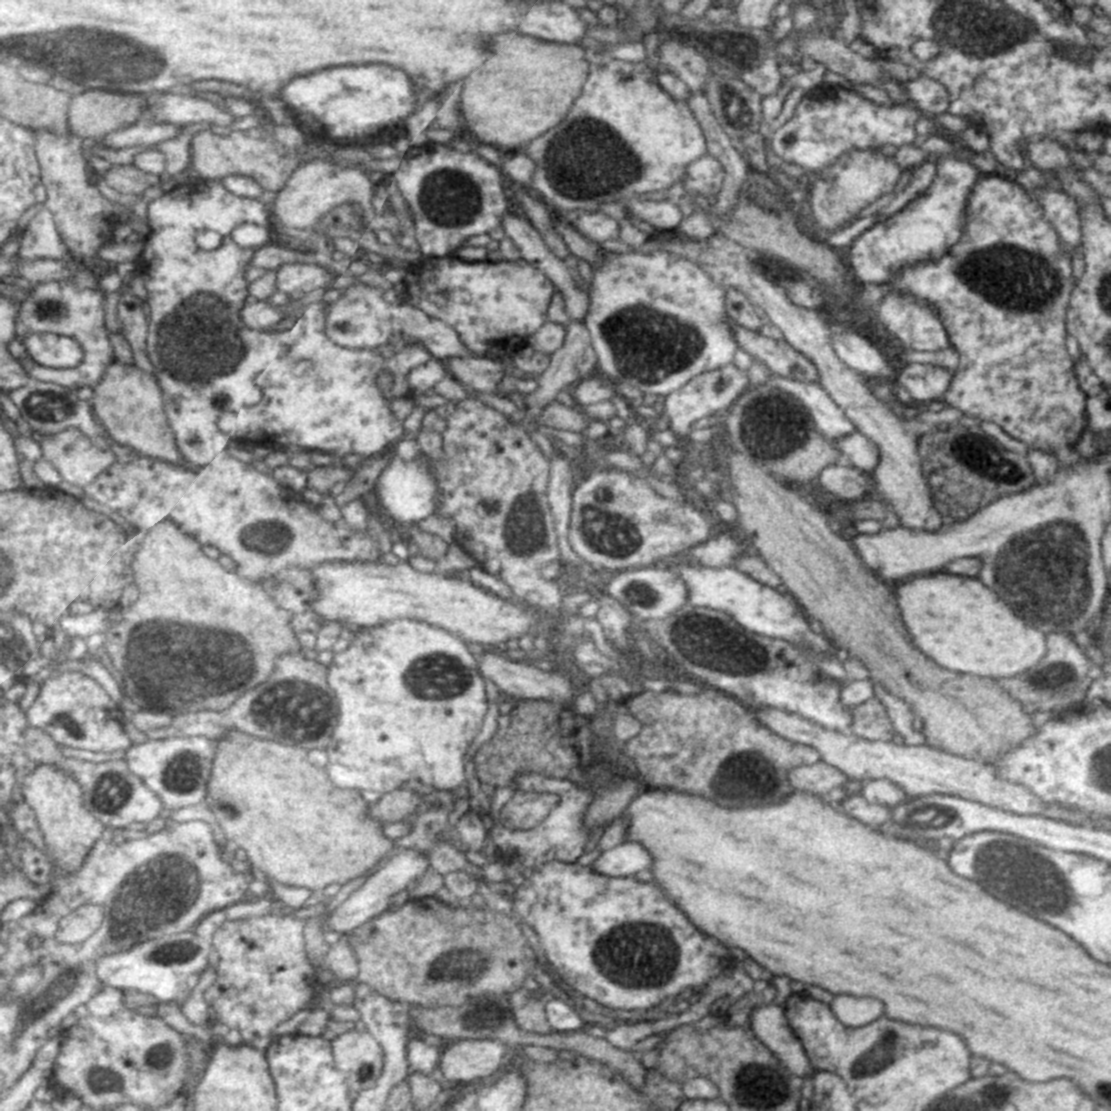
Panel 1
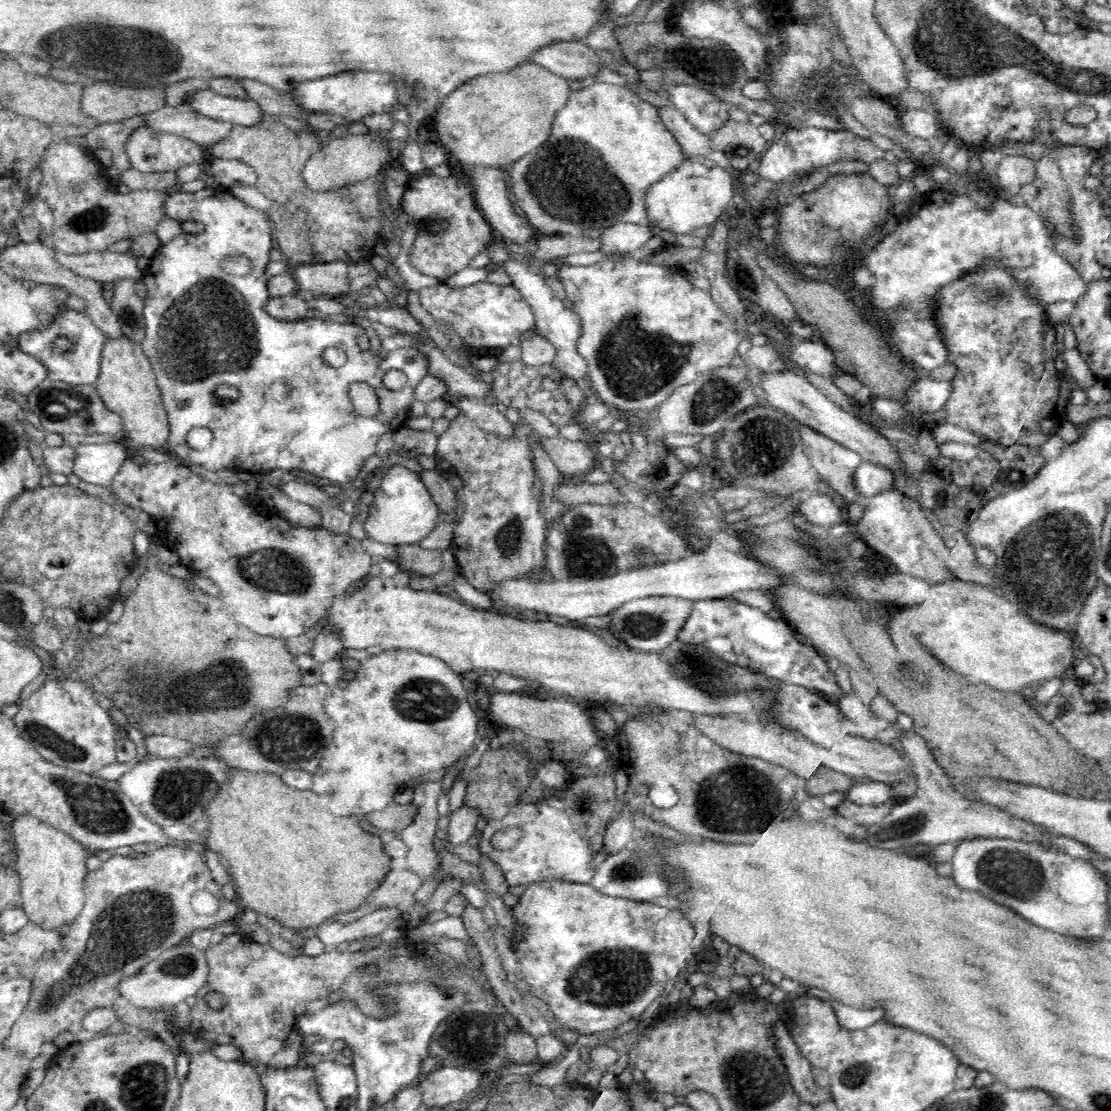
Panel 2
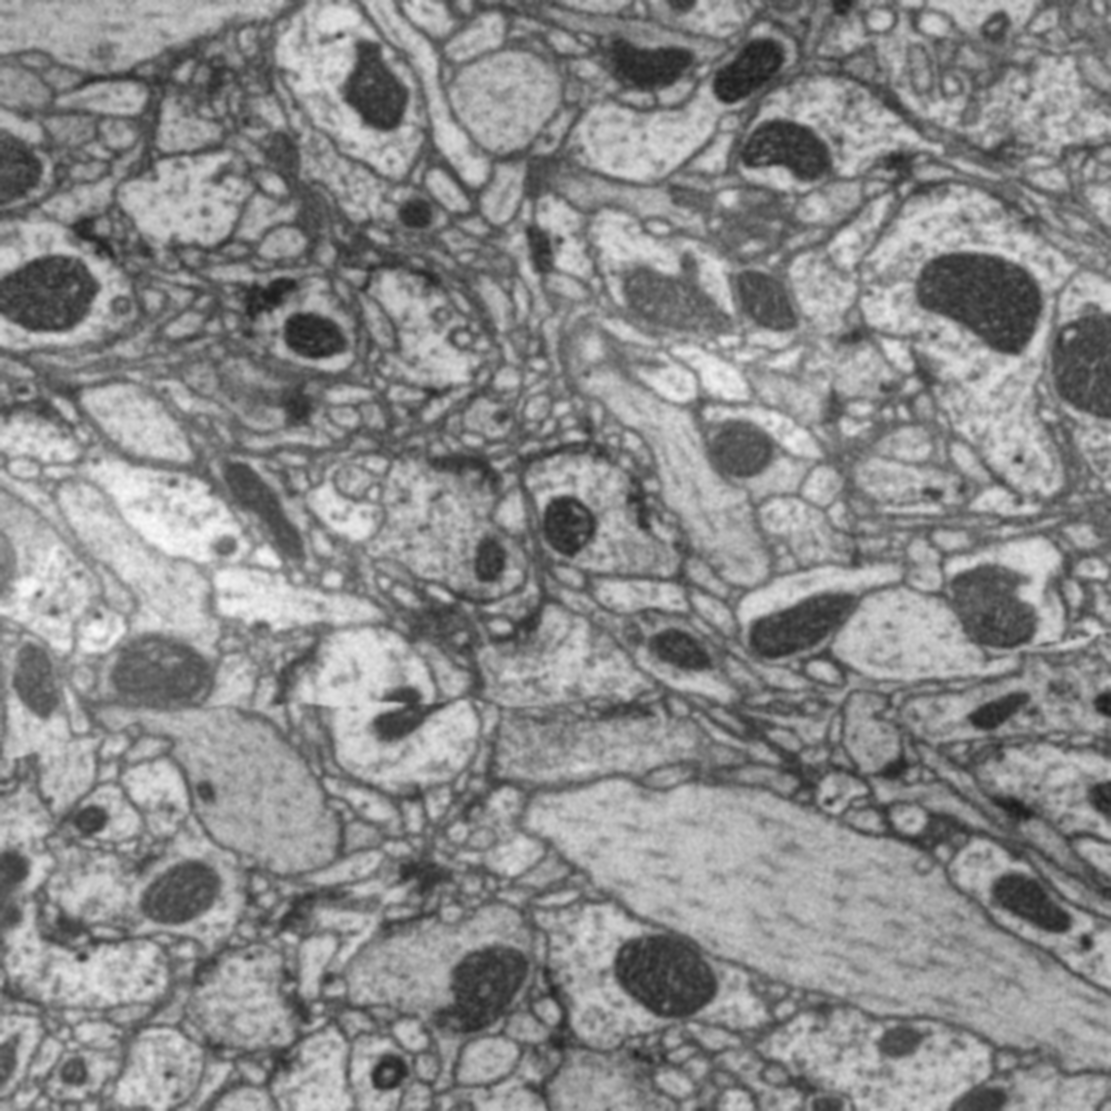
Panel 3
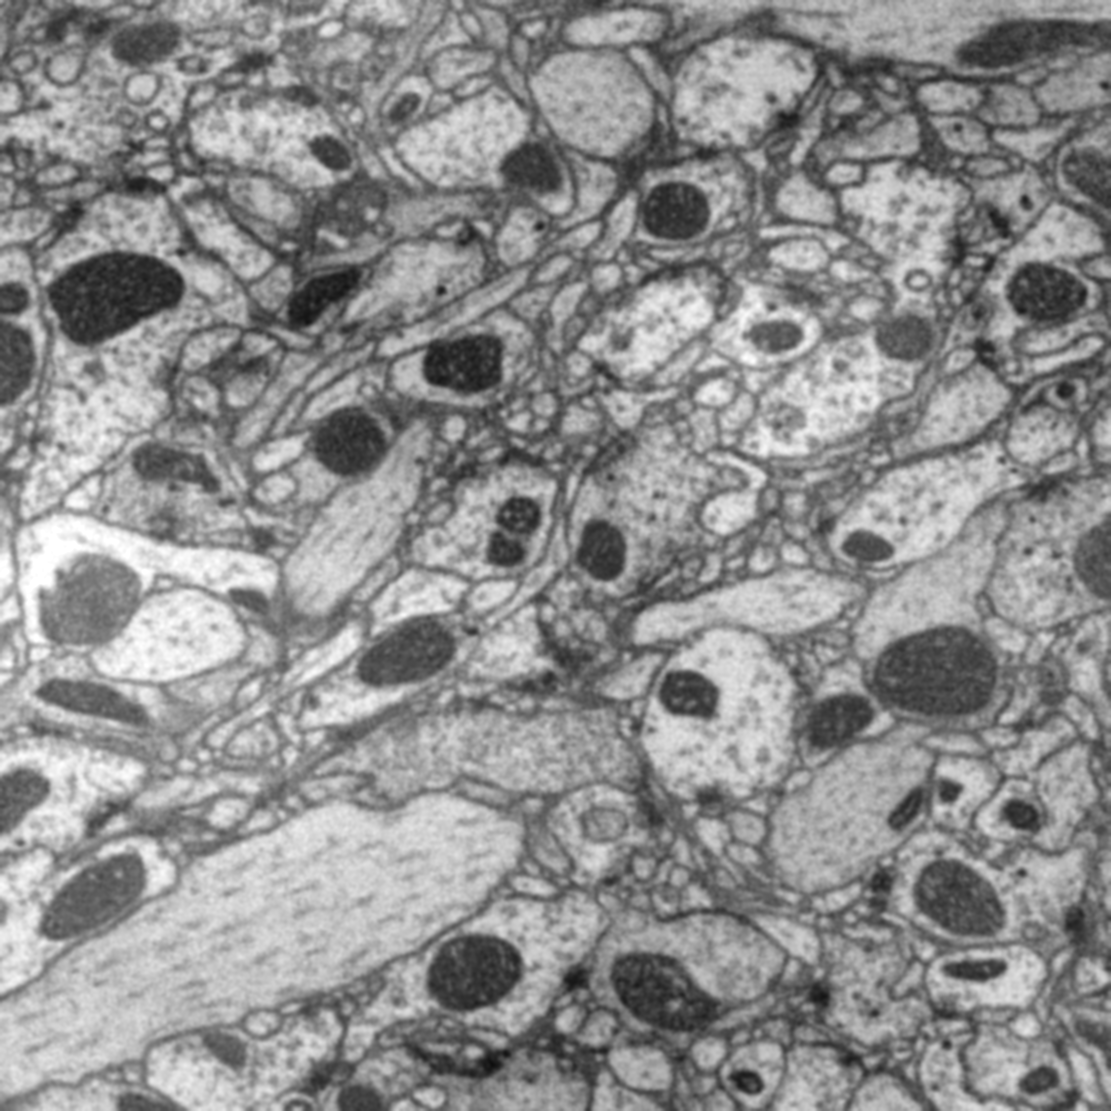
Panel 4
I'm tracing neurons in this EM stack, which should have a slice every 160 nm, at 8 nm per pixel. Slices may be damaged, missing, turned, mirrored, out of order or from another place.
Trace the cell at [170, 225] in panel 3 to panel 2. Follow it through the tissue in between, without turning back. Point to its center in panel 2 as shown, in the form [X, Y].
[204, 329]

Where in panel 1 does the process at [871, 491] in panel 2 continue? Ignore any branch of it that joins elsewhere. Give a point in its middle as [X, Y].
[858, 449]

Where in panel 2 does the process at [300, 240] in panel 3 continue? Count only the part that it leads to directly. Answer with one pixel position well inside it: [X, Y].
[332, 280]

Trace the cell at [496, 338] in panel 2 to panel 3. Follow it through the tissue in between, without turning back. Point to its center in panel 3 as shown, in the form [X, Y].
[428, 358]

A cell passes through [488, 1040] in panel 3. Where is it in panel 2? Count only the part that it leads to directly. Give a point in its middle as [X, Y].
[439, 1089]

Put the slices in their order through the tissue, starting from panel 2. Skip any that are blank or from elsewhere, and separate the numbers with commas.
2, 1, 4, 3

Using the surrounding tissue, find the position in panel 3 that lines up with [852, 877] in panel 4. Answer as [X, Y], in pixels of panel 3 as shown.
[275, 876]

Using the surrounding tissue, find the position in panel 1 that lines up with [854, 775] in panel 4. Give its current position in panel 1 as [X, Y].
[267, 761]

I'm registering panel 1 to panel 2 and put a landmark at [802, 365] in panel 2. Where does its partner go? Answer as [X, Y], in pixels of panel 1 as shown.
[819, 341]

